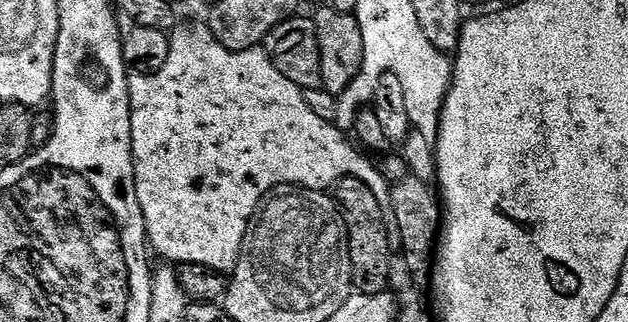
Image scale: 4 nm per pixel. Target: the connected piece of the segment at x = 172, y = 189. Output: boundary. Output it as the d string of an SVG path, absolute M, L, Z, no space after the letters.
M208 23L183 24L173 28L171 32L169 53L167 54L167 62L163 62L163 70L150 76L133 74L129 77L129 113L131 114L131 150L133 151L133 165L135 166L135 190L145 219L145 235L152 251L154 248L159 255L174 260L174 262L169 262L177 266L198 264L199 266L207 266L216 272L228 273L231 262L236 262L239 258L243 238L247 234L259 205L270 193L277 190L272 190L272 188L277 188L280 184L289 184L285 186L296 186L298 189L329 190L344 176L350 176L351 178L359 178L359 182L363 182L363 186L367 186L367 190L371 190L371 194L379 197L386 195L387 183L385 184L384 178L381 177L380 170L369 161L372 159L358 151L352 143L349 145L345 141L344 134L336 128L338 126L336 123L319 118L319 114L311 111L311 106L307 106L302 89L297 88L295 82L283 78L283 74L279 74L279 70L275 70L275 66L271 62L271 58L265 53L264 47L258 46L242 52L232 52L213 37Z

